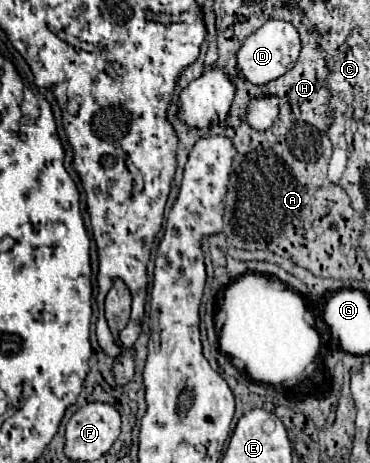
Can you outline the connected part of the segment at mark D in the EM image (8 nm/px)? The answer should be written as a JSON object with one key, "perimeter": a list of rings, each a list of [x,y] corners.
{"perimeter":[[[267,20],[257,32],[247,36],[241,44],[241,48],[235,52],[235,62],[237,62],[237,74],[251,84],[263,86],[279,76],[283,76],[287,70],[293,68],[297,56],[301,50],[301,40],[299,32],[283,20]]]}

